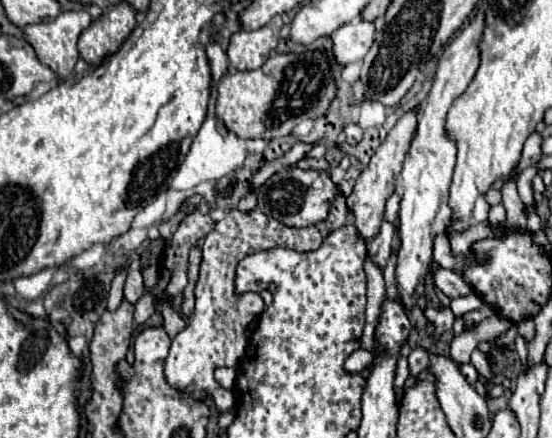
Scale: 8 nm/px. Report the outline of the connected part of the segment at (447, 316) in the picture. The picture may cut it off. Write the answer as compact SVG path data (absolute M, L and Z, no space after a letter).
M426 307L424 310L424 315L434 324L434 334L437 337L450 330L455 320L454 314L450 308L440 311L432 307Z

